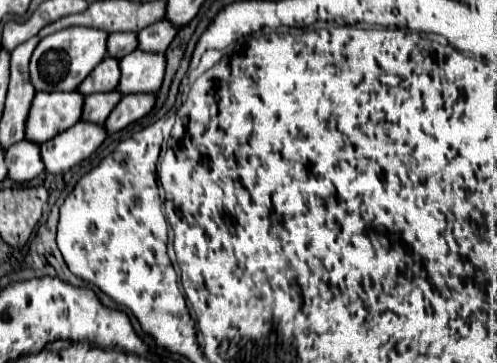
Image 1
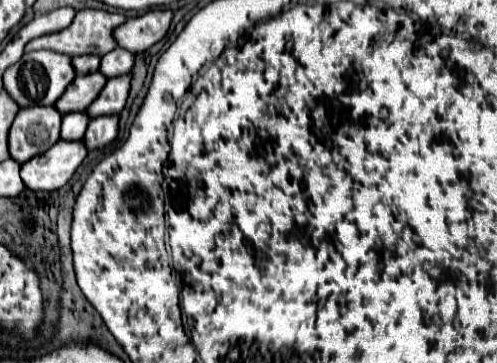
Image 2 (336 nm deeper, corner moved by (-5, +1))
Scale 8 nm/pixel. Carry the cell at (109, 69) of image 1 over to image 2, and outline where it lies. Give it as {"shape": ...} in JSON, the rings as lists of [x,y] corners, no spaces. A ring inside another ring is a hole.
{"shape":[[[92,72],[86,76],[78,74],[54,106],[62,114],[84,112],[98,98],[98,94],[102,92],[104,86],[106,86],[106,76],[102,76],[102,72]]]}

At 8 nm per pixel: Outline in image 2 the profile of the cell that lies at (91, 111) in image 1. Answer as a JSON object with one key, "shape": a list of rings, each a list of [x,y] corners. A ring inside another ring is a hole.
{"shape":[[[70,112],[62,116],[62,132],[60,136],[64,140],[82,140],[84,132],[88,128],[90,116],[86,112]]]}

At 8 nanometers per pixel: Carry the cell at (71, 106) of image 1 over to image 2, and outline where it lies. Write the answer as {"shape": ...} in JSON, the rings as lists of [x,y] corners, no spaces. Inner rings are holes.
{"shape":[[[54,106],[20,108],[10,128],[10,154],[20,164],[46,152],[60,140],[62,114]]]}

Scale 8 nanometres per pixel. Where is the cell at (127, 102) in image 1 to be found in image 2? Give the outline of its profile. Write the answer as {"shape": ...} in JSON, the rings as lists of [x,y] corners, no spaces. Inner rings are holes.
{"shape":[[[98,116],[92,118],[84,134],[84,144],[88,150],[102,148],[118,136],[118,116]]]}

